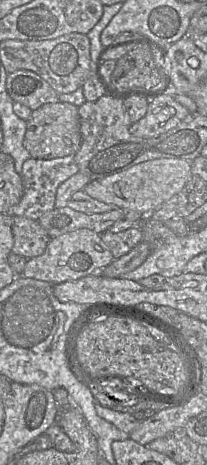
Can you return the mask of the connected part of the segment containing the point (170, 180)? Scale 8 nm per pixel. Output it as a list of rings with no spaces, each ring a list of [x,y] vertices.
[[[158,158],[136,164],[105,178],[92,180],[83,191],[98,201],[113,204],[123,210],[133,210],[148,215],[183,189],[190,178],[190,172],[191,161]]]

